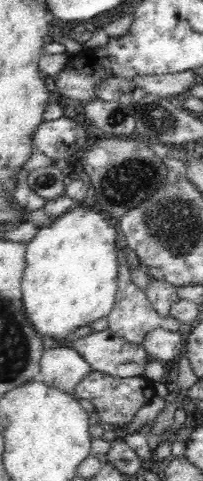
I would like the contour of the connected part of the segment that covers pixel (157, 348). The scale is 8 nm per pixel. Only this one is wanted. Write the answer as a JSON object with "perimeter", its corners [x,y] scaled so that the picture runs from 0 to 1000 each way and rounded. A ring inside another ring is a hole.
{"perimeter":[[[798,682],[744,688],[695,717],[749,746],[828,759],[911,728],[911,711],[882,692]]]}

